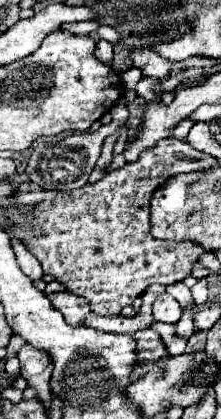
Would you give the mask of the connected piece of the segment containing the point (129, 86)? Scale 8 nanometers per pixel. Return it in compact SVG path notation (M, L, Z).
M130 67L121 74L122 85L125 91L134 90L142 77L142 72L136 67Z

